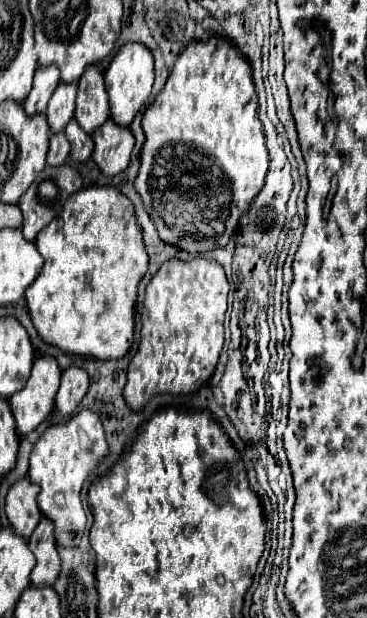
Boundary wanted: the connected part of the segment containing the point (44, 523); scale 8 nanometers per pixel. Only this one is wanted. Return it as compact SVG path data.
M42 517L32 535L28 537L28 547L36 555L36 567L32 569L32 585L52 585L60 573L60 557L56 553L54 523Z

